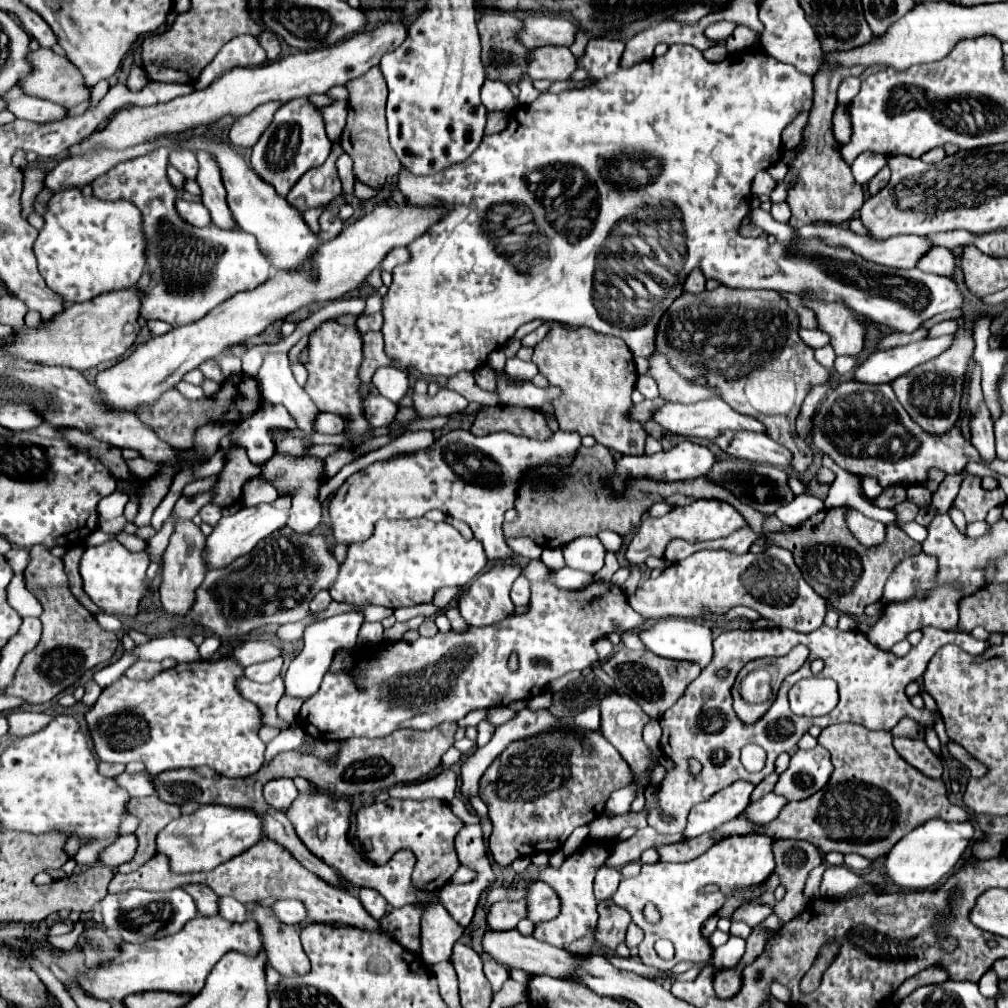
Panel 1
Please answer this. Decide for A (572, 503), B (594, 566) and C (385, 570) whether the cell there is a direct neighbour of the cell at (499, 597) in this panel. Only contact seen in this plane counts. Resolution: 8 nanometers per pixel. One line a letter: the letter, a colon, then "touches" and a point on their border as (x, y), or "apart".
A: apart
B: apart
C: touches (472, 580)

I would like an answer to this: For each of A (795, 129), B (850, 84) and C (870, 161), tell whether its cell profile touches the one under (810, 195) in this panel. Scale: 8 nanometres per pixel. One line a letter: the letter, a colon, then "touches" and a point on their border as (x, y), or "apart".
A: touches (802, 129)
B: touches (840, 83)
C: touches (853, 176)

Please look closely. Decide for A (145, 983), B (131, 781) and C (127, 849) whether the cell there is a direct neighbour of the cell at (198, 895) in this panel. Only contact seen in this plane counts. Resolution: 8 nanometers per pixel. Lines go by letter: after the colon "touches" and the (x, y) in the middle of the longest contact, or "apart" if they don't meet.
A: touches (207, 915)
B: apart
C: apart

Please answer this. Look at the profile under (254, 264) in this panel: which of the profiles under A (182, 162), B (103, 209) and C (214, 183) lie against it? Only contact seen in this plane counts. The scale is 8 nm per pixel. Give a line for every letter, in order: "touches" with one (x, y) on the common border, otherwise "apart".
A: touches (167, 157)
B: touches (141, 220)
C: touches (223, 228)

